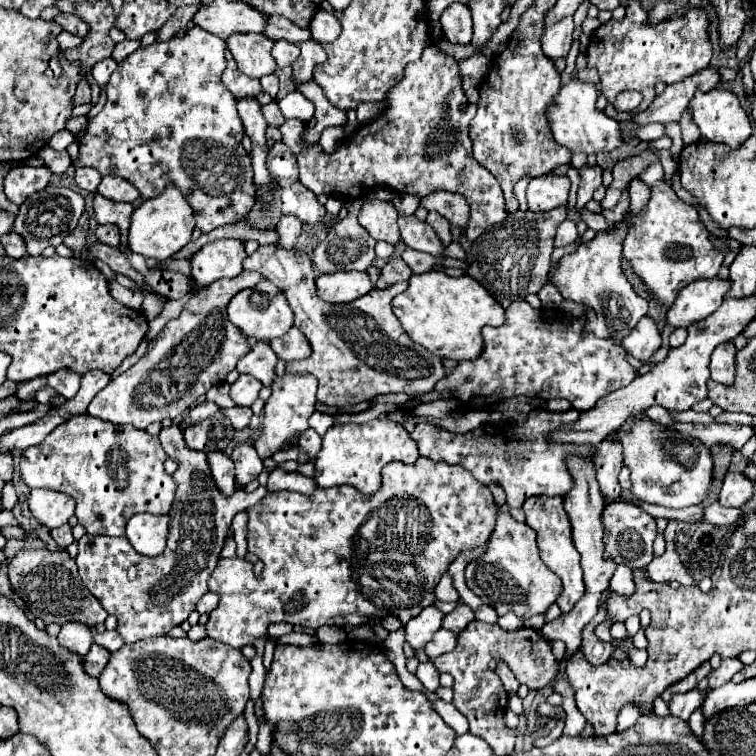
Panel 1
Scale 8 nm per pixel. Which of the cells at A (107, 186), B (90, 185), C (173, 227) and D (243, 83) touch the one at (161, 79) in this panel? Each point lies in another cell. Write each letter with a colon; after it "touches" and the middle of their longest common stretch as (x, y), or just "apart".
A: touches (127, 181)
B: touches (91, 167)
C: touches (183, 195)
D: touches (221, 76)

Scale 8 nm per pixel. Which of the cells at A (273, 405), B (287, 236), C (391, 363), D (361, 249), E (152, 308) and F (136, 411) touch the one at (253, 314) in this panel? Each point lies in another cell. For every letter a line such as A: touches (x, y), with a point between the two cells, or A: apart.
A: apart
B: apart
C: touches (284, 294)
D: apart
E: apart
F: touches (234, 323)

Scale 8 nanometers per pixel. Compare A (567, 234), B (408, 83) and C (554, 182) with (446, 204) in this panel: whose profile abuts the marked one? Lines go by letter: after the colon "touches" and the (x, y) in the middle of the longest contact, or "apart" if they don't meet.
A: apart
B: touches (457, 193)
C: apart

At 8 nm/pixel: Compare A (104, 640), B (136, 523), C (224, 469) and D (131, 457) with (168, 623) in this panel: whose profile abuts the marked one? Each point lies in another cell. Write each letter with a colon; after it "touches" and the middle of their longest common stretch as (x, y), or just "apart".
A: touches (120, 636)
B: touches (150, 555)
C: touches (213, 480)
D: touches (174, 495)

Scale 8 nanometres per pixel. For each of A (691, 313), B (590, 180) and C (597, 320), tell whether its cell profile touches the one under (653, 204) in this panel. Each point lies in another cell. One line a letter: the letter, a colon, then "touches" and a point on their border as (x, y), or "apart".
A: touches (690, 283)
B: apart
C: touches (636, 213)

